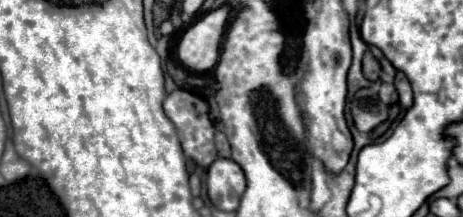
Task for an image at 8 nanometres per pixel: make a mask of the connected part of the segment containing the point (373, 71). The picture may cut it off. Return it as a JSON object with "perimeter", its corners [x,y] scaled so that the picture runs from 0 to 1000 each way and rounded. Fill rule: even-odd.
{"perimeter":[[[799,240],[786,249],[786,276],[782,276],[782,332],[786,332],[786,350],[790,350],[799,378],[812,378],[812,369],[816,369],[821,304],[816,304],[812,267],[808,267]]]}

